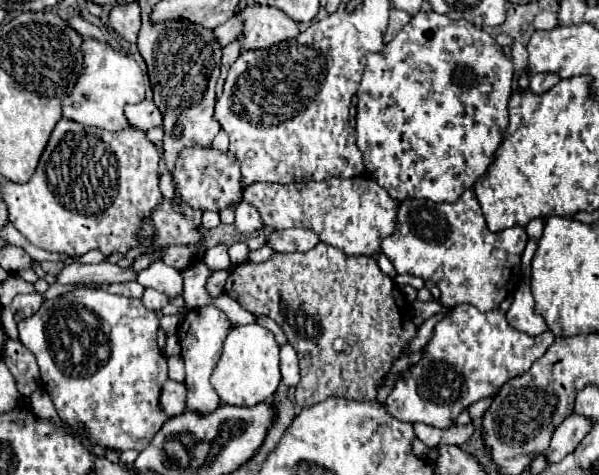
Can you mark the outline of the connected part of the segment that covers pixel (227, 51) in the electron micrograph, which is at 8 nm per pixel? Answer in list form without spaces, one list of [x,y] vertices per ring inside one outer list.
[[[241,38],[233,40],[231,44],[227,44],[227,46],[223,48],[221,76],[219,76],[219,80],[217,80],[217,96],[219,96],[219,94],[221,94],[221,90],[223,90],[223,82],[225,82],[225,74],[227,74],[227,70],[231,68],[231,64],[233,64],[239,56],[241,56]]]

